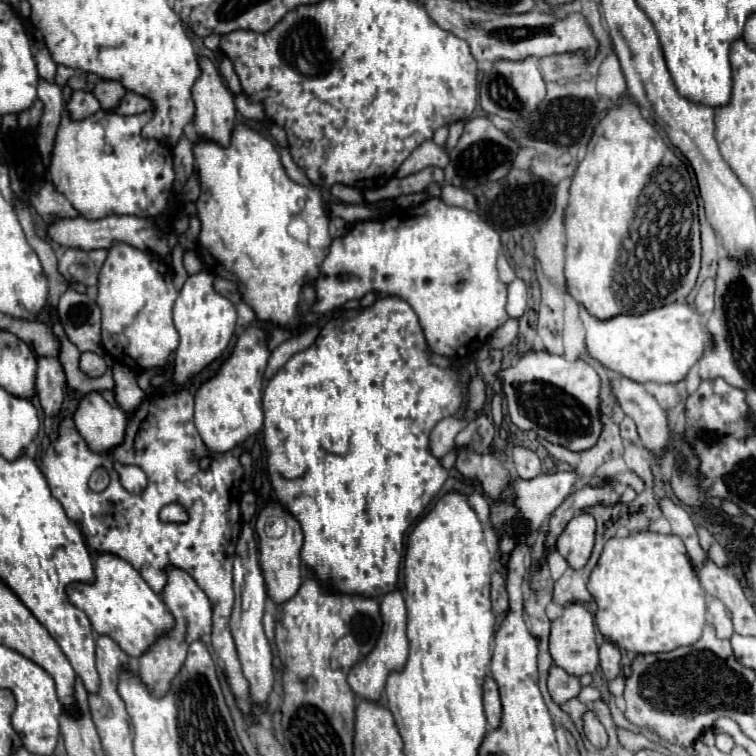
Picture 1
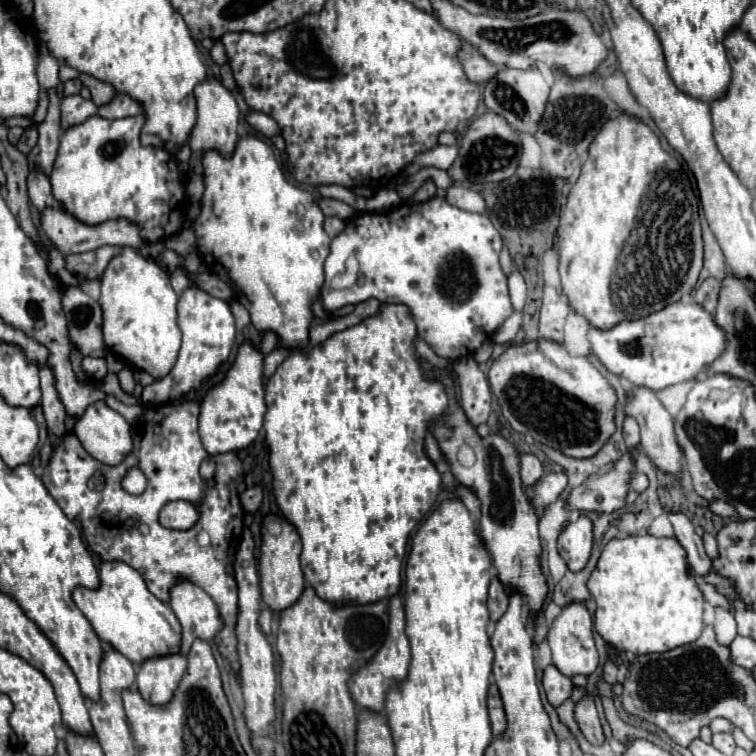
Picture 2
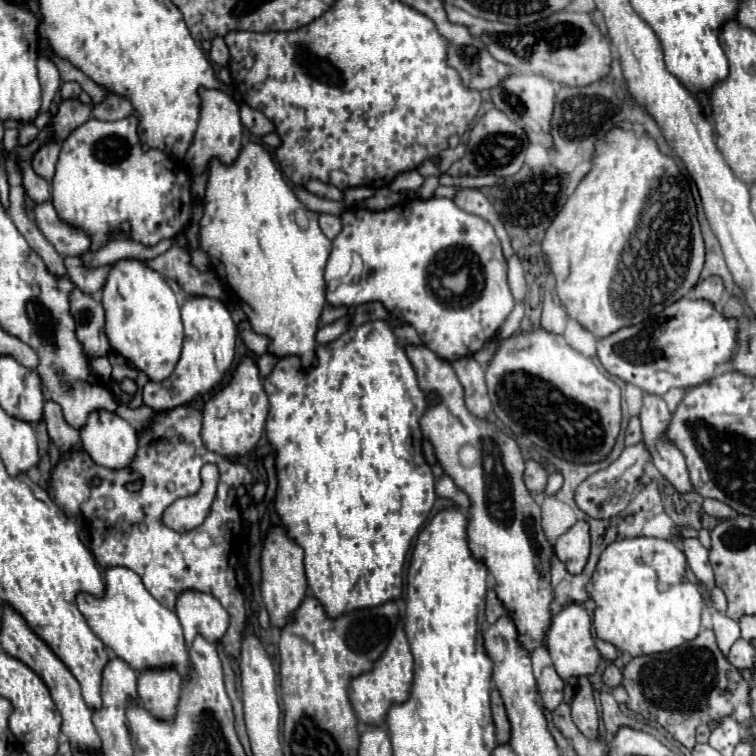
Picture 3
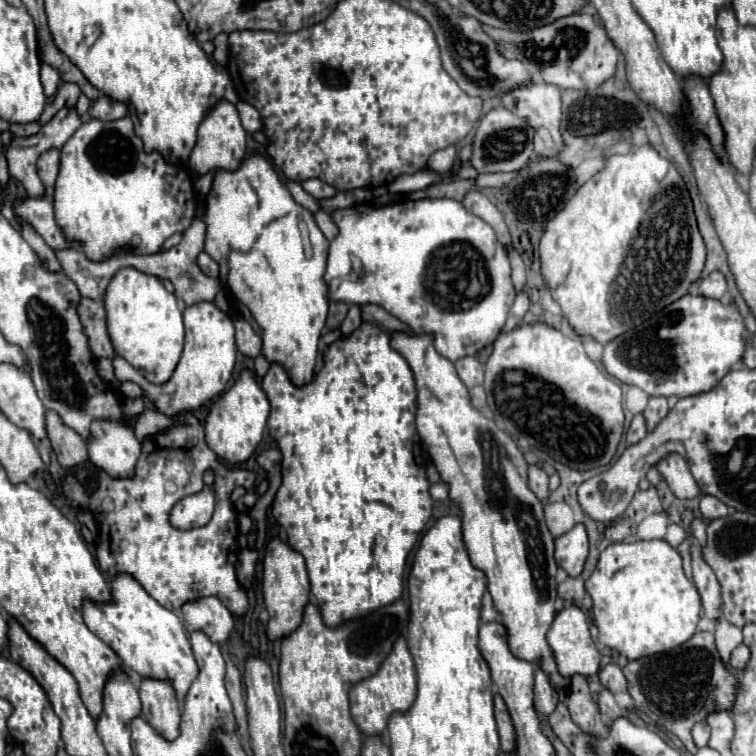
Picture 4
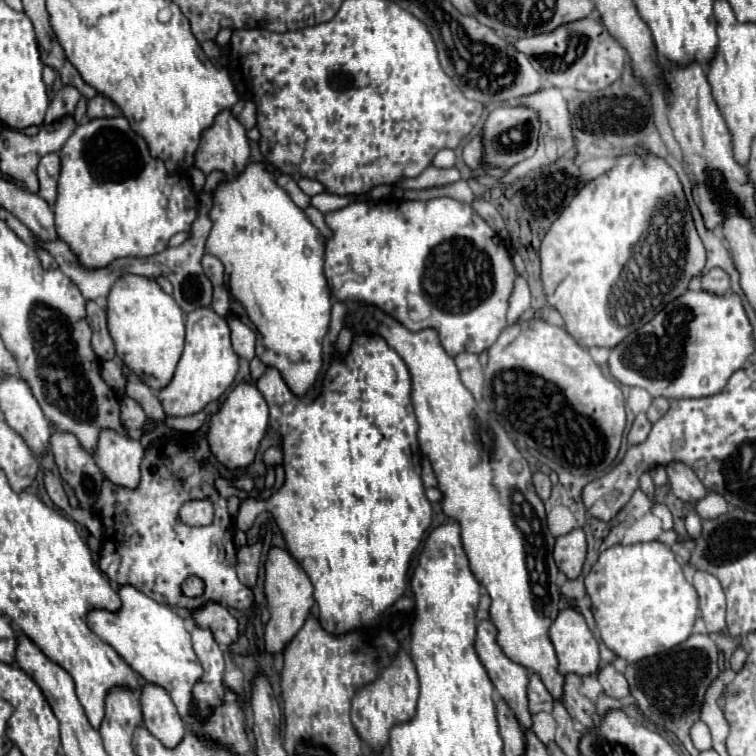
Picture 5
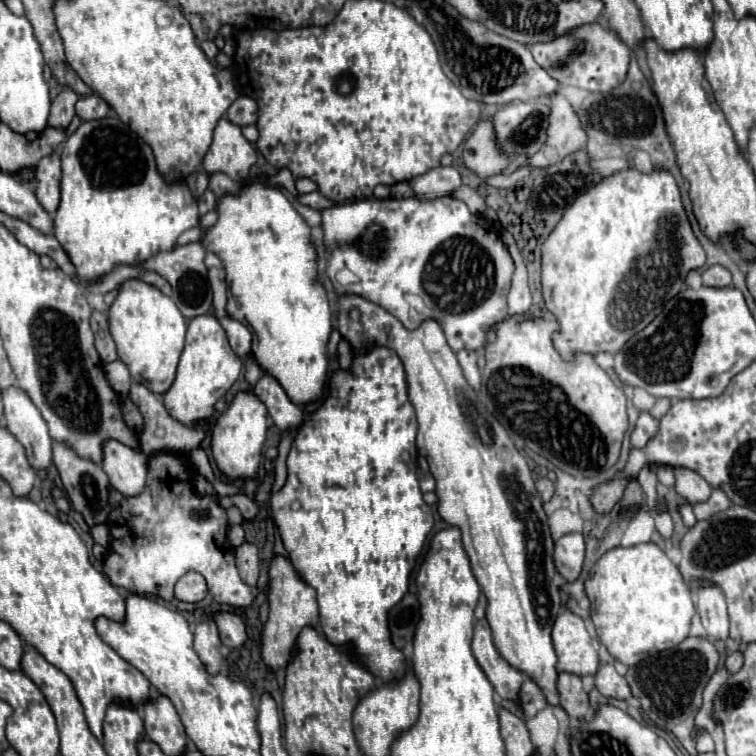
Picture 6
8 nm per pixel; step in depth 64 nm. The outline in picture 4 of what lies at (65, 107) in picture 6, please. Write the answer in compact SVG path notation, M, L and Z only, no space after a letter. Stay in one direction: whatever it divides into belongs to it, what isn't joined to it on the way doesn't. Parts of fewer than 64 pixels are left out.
M62 84L60 88L58 88L58 92L56 92L56 98L44 108L44 112L42 112L42 116L40 116L40 124L46 124L60 108L64 108L64 104L76 104L76 100L78 100L78 96L80 96L80 88L78 88L78 84Z

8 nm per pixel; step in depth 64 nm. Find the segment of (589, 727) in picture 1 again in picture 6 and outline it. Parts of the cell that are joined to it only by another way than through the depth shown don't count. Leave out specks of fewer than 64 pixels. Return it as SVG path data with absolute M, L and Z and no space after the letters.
M562 672L558 676L558 688L560 688L560 706L568 712L568 716L584 720L590 710L590 702L588 694L582 690L580 676Z

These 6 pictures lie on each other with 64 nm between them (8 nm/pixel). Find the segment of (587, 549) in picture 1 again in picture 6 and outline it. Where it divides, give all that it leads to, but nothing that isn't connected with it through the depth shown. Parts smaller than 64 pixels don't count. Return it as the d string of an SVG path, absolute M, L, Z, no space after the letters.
M572 532L556 540L554 564L568 582L574 582L580 576L584 564L584 538L580 532Z

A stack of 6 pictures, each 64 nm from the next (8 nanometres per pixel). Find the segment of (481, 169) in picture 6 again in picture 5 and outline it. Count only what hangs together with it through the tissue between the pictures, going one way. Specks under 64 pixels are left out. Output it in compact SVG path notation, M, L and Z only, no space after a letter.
M476 136L476 138L472 138L466 146L464 146L464 162L474 170L474 168L484 168L478 160L480 160L480 156L482 156L482 144L480 144L480 136Z

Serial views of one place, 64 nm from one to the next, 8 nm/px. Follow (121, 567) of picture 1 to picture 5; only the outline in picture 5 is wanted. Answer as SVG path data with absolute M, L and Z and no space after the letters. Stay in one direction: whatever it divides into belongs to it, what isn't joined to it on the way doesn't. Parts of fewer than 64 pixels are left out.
M130 584L120 586L118 596L122 600L120 610L108 612L104 608L98 608L88 612L86 620L90 630L100 640L110 644L122 656L122 660L132 670L136 670L146 682L168 688L184 722L188 722L190 726L196 724L196 720L192 720L188 712L192 712L192 684L200 680L202 668L192 650L190 632L184 628L184 620L172 608L158 604L156 600L152 600L150 596L146 596Z

